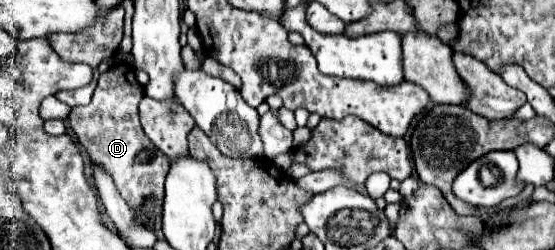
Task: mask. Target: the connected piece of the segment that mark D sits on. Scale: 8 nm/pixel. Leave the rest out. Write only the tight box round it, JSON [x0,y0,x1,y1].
[69,62,169,206]

